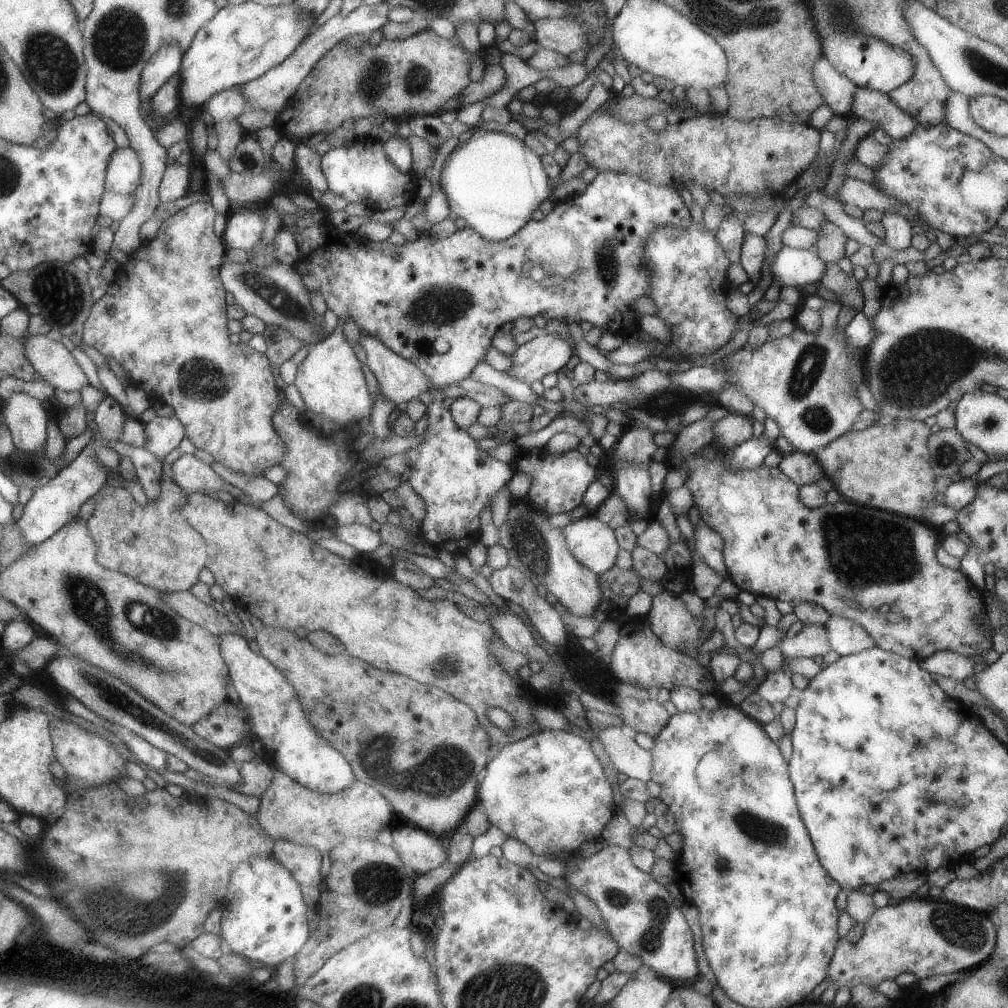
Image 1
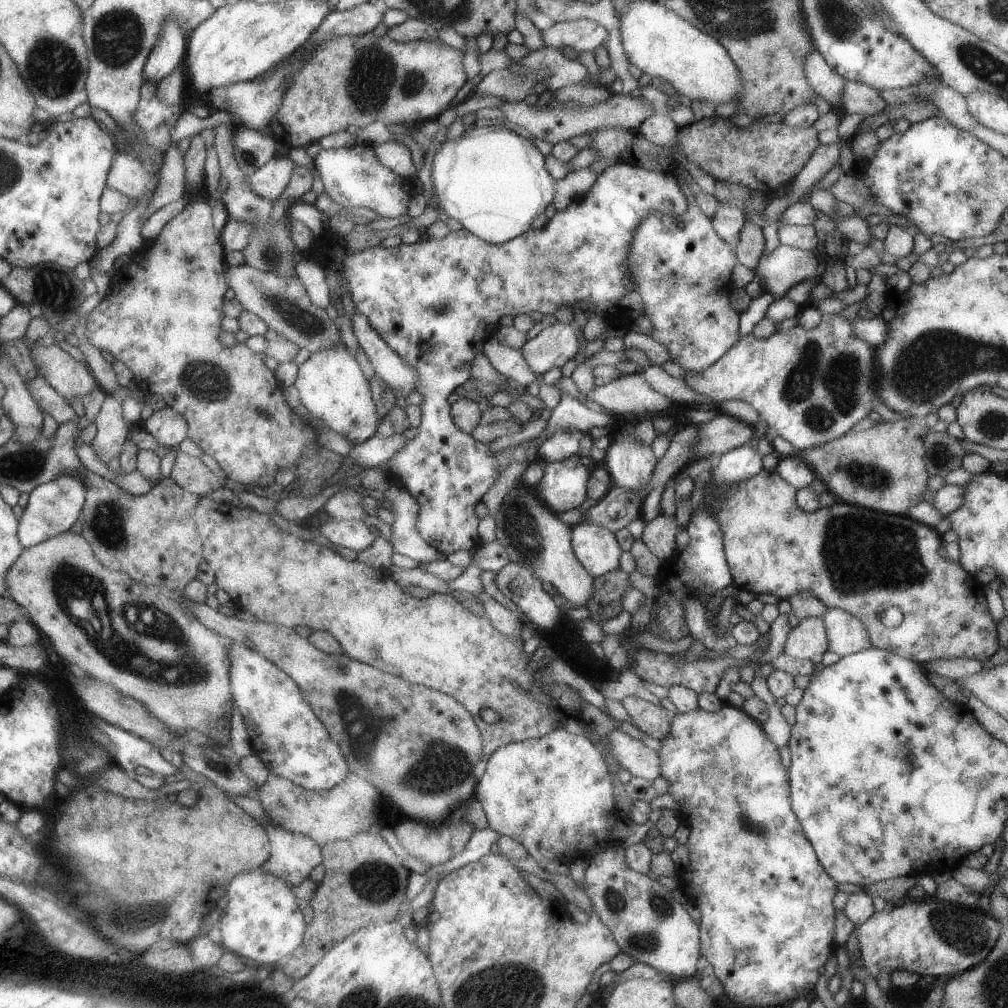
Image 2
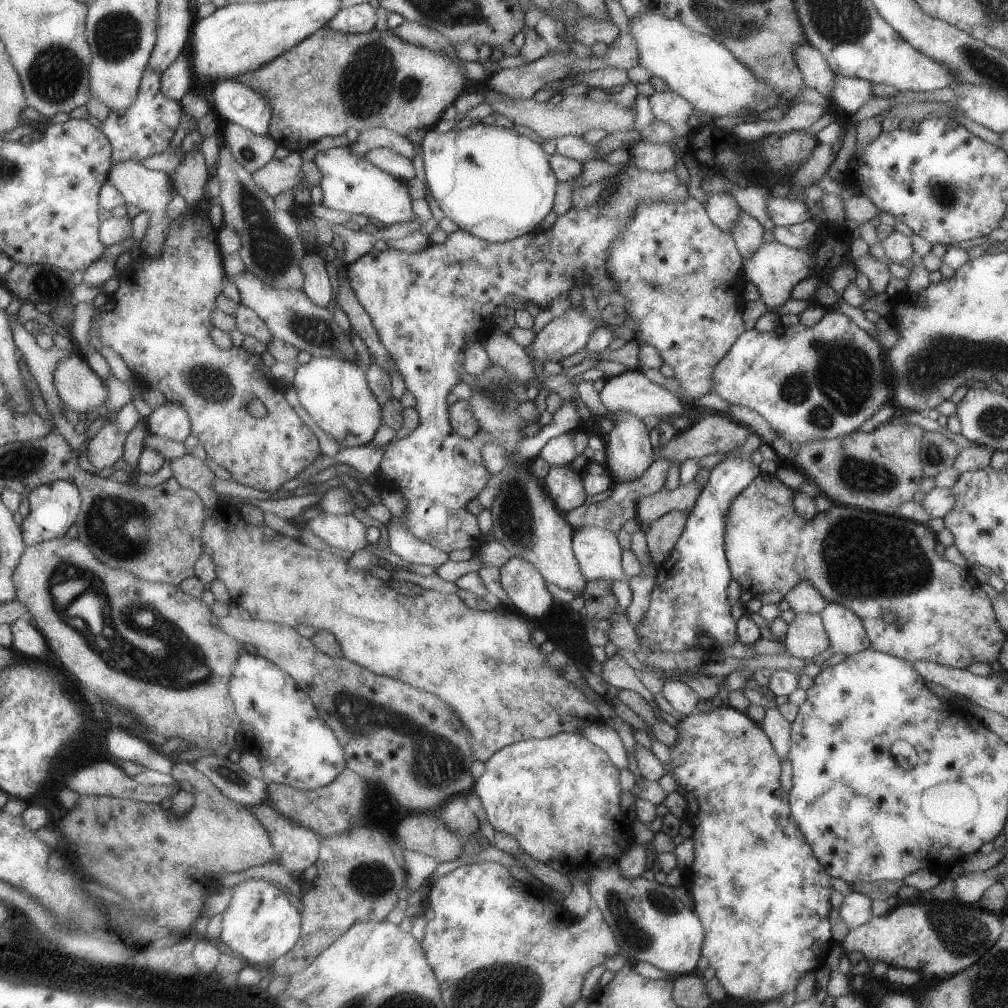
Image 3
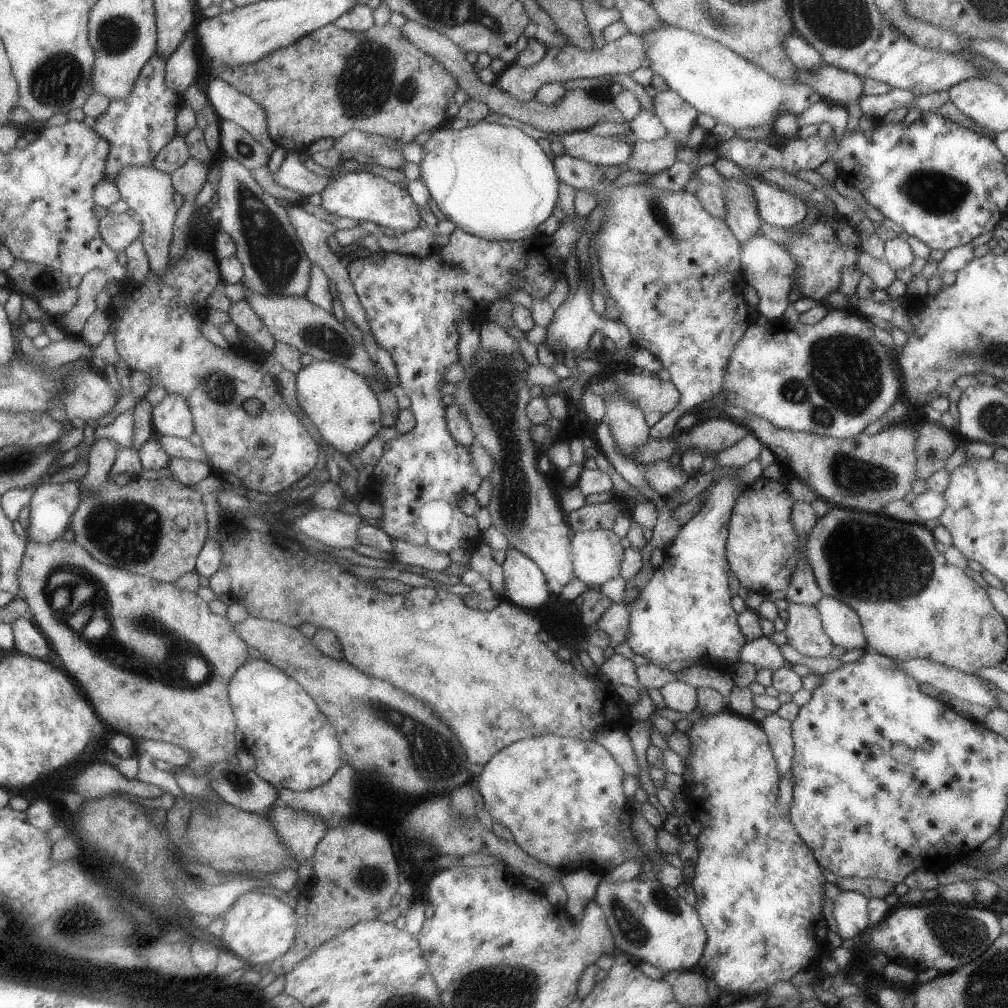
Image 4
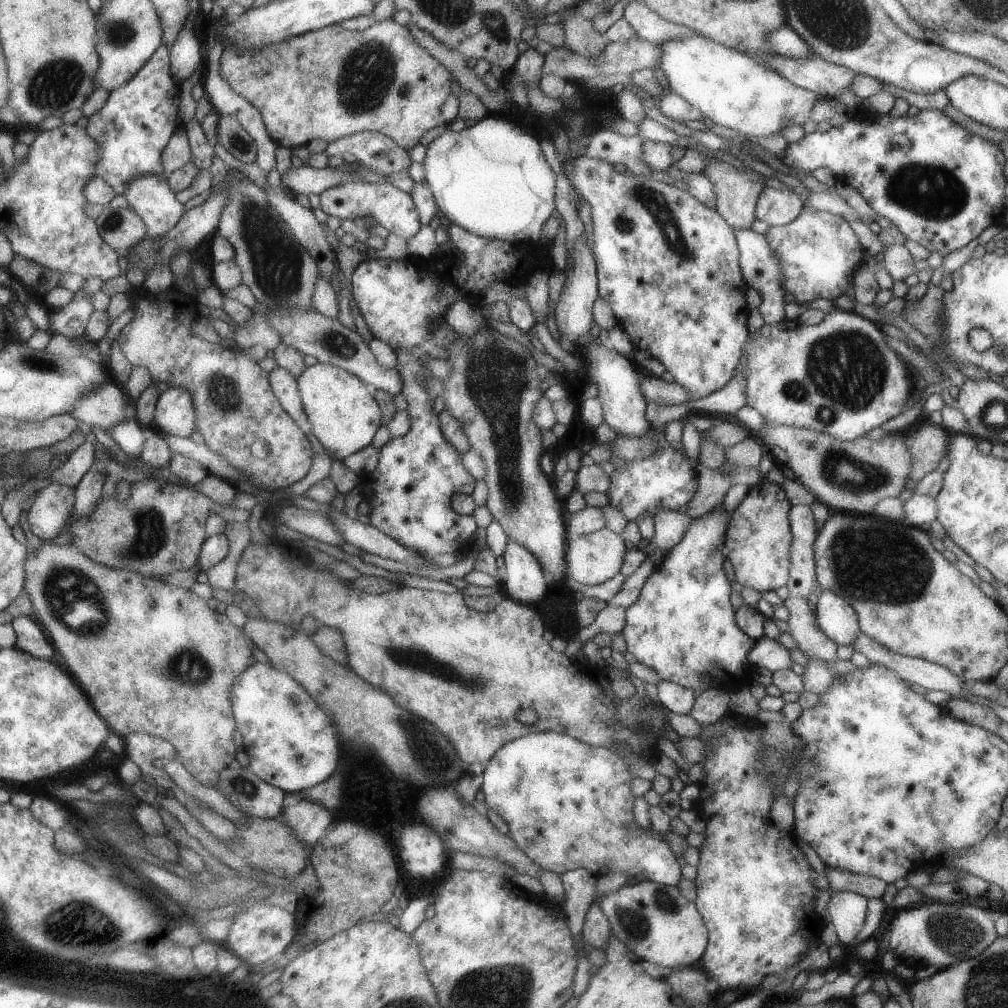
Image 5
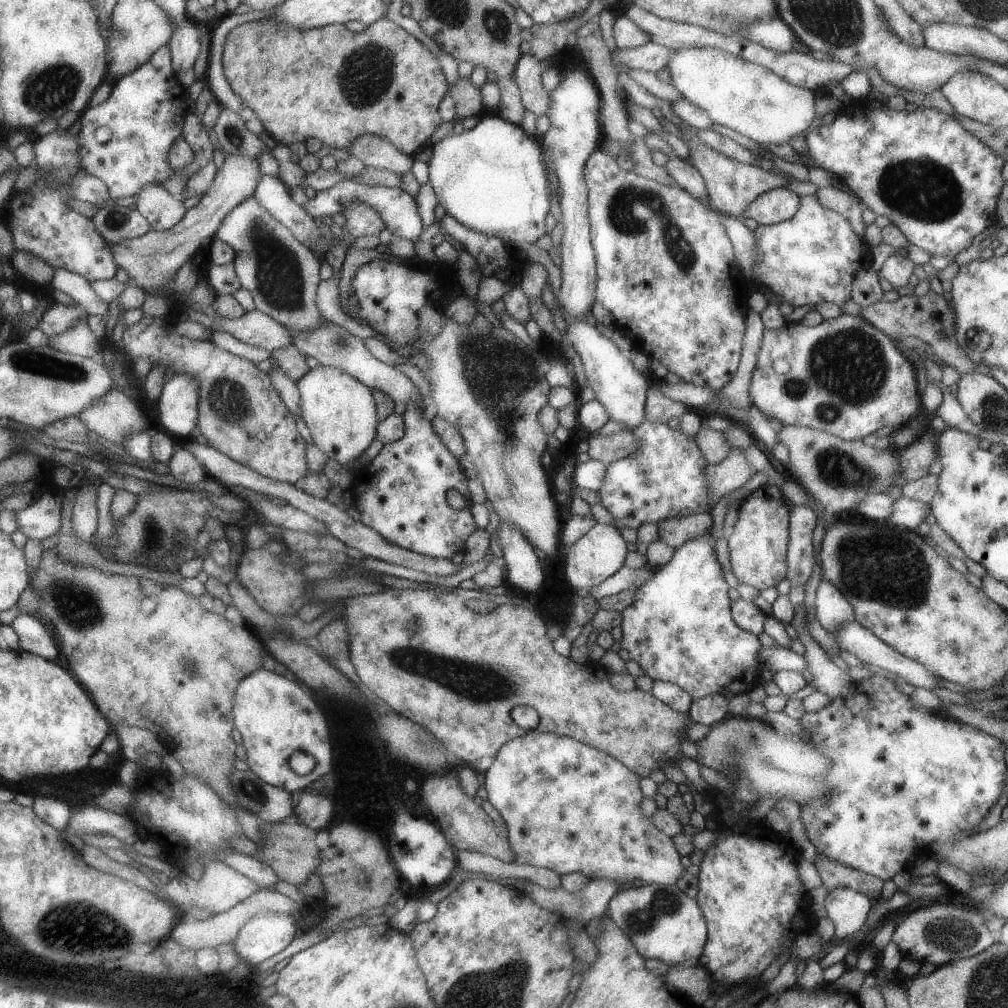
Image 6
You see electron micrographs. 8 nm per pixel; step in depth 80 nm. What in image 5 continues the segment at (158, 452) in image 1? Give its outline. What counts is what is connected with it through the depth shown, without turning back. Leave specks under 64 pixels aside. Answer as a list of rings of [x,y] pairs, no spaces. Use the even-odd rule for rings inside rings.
[[[169,387],[158,397],[154,422],[166,434],[190,437],[196,428],[192,395],[182,387]]]

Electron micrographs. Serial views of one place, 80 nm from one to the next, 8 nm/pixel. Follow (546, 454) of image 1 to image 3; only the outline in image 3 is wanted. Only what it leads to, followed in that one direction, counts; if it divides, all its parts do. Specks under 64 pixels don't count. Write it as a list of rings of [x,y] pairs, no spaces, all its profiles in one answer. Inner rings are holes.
[[[572,463],[566,466],[550,466],[543,485],[563,514],[584,505],[588,495],[584,488],[582,473],[576,472]]]

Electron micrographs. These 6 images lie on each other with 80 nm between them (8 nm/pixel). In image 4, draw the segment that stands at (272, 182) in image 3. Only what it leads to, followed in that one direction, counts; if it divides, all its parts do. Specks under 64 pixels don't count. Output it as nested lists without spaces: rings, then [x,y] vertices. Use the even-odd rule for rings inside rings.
[[[294,150],[288,151],[284,162],[271,174],[276,184],[300,192],[305,200],[314,193],[321,193],[329,181],[329,178],[316,176],[308,170],[300,159],[300,153]]]

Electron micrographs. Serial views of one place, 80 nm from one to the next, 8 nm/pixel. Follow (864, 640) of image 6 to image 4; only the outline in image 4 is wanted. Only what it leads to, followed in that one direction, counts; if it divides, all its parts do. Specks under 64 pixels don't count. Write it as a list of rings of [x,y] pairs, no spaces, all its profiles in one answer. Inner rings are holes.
[[[908,659],[896,664],[919,684],[930,684],[941,692],[976,703],[989,711],[1000,708],[999,693],[992,680],[987,681],[976,674],[971,675],[928,659]]]

